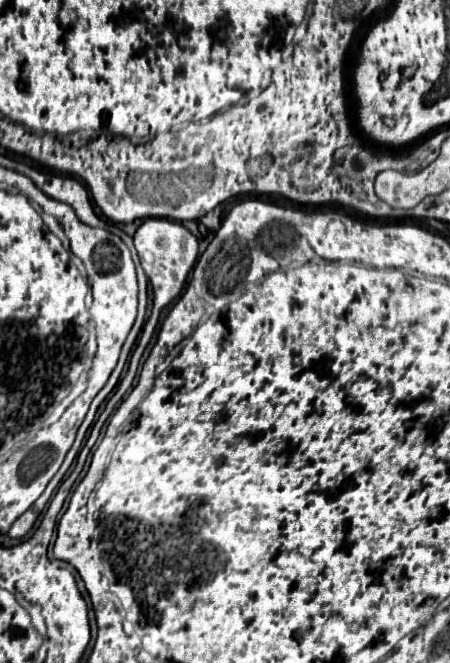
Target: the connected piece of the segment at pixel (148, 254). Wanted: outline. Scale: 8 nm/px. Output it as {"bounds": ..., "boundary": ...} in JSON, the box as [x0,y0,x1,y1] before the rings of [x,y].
{"bounds":[133,218,199,352],"boundary":[[[165,218],[145,220],[137,228],[133,242],[135,242],[137,254],[139,254],[141,266],[147,274],[147,278],[153,286],[153,294],[155,294],[151,316],[145,322],[137,344],[137,346],[143,348],[144,352],[157,329],[161,310],[175,298],[175,274],[179,278],[179,292],[181,292],[181,288],[183,288],[183,284],[185,284],[185,280],[187,280],[191,268],[195,266],[197,256],[199,256],[199,244],[197,244],[197,238],[183,224],[173,222],[173,220],[165,220]]]}

